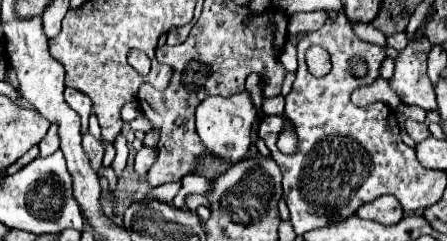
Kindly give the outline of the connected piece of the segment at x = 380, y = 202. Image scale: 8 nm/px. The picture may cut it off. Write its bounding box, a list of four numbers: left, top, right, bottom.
[357,196,403,224]

